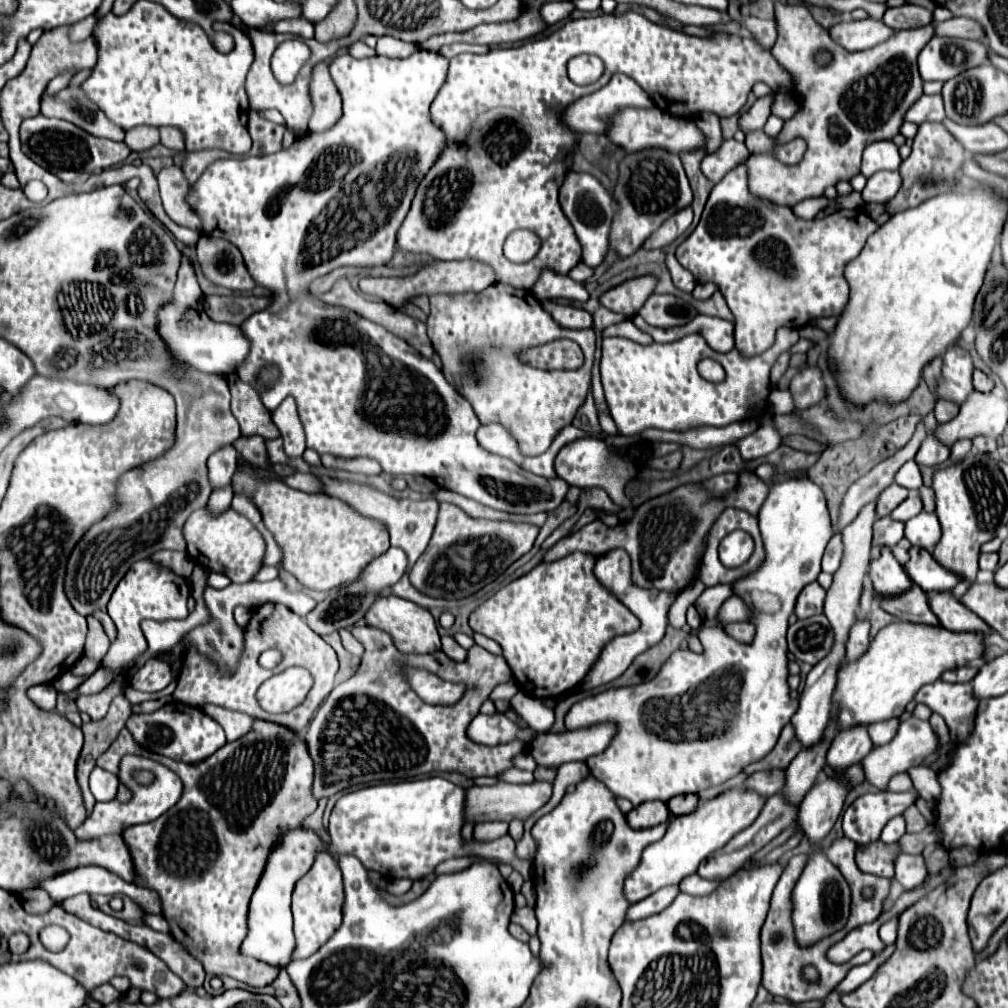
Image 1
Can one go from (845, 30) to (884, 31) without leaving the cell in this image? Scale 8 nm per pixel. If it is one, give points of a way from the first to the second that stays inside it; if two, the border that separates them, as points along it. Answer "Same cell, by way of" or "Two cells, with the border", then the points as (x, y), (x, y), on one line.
Same cell, by way of (865, 27)

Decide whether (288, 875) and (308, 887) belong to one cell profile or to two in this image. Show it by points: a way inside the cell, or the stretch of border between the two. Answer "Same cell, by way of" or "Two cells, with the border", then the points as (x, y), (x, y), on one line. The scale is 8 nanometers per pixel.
Two cells, with the border (293, 960), (293, 954), (297, 945), (293, 930), (291, 896), (295, 890), (296, 883), (311, 869), (317, 852), (321, 852), (323, 848)

